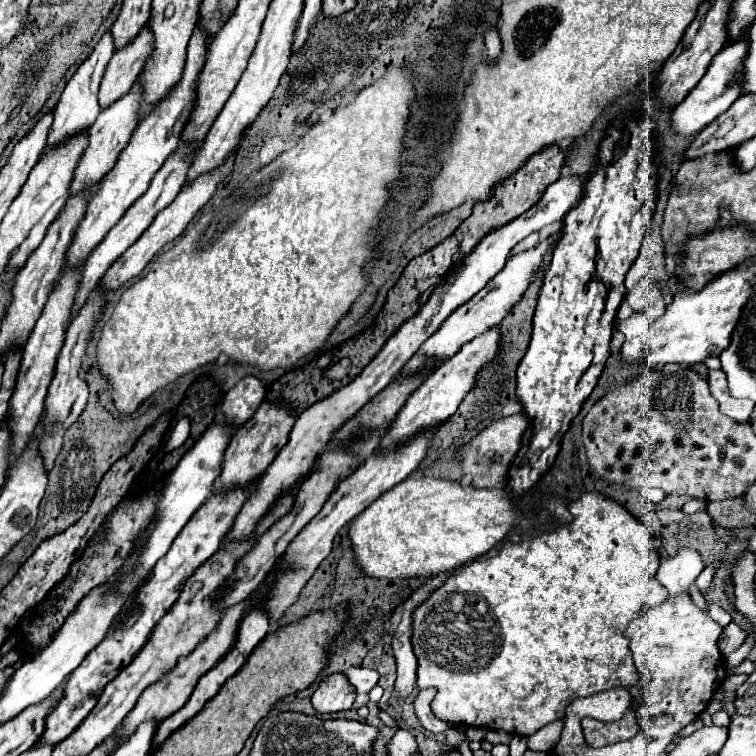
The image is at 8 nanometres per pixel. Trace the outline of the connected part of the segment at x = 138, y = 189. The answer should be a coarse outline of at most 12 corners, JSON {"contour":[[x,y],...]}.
{"contour":[[197,25],[179,83],[141,119],[67,253],[77,267],[177,149],[211,35]]}

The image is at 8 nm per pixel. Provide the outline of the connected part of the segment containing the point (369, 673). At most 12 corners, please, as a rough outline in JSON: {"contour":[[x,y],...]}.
{"contour":[[351,667],[343,675],[357,689],[369,693],[379,673],[367,667]]}

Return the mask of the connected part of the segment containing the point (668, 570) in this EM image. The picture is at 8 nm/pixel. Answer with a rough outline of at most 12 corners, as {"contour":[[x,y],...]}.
{"contour":[[693,549],[661,561],[657,581],[679,595],[689,591],[703,567]]}

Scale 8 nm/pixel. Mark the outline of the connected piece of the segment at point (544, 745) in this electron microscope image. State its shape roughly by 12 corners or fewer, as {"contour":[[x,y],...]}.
{"contour":[[563,719],[527,737],[529,749],[549,751],[559,741]]}

